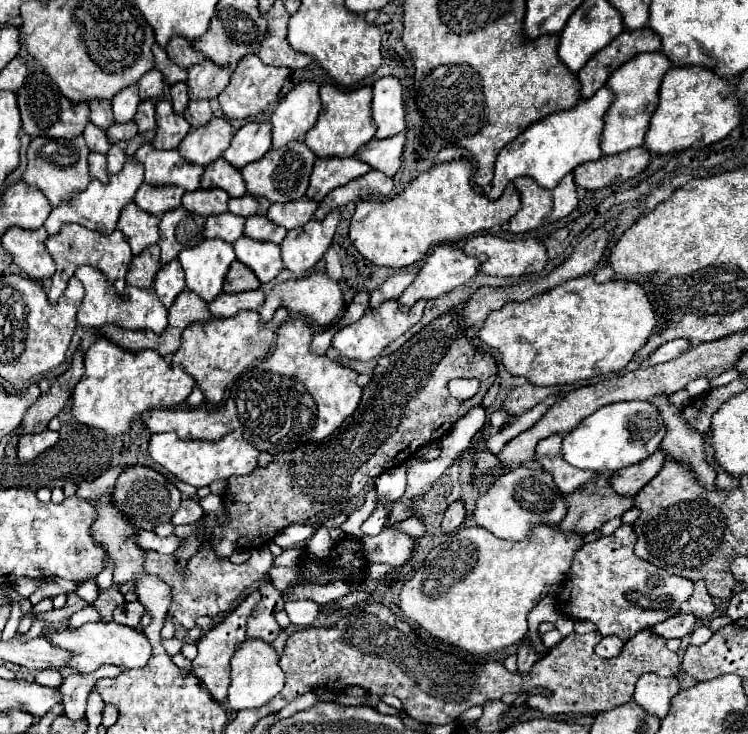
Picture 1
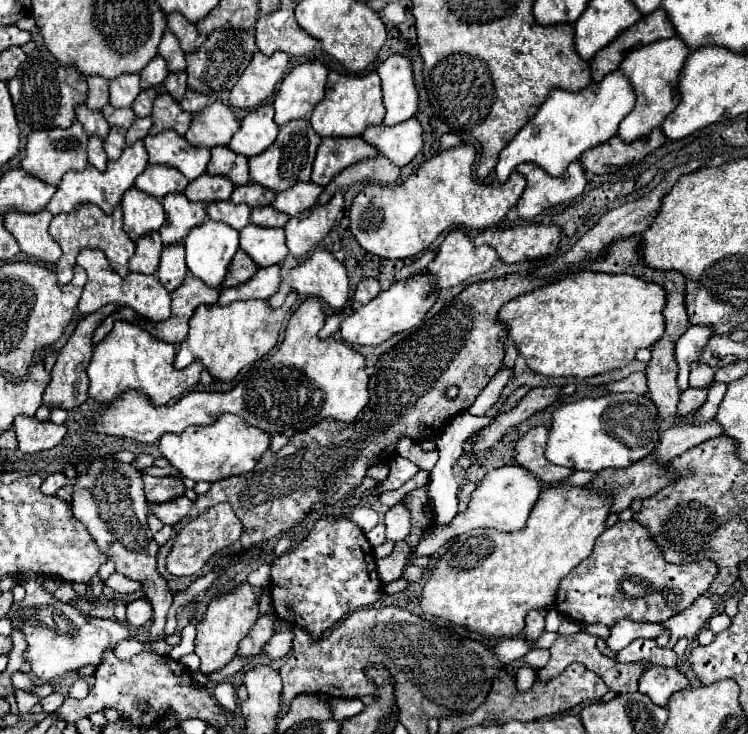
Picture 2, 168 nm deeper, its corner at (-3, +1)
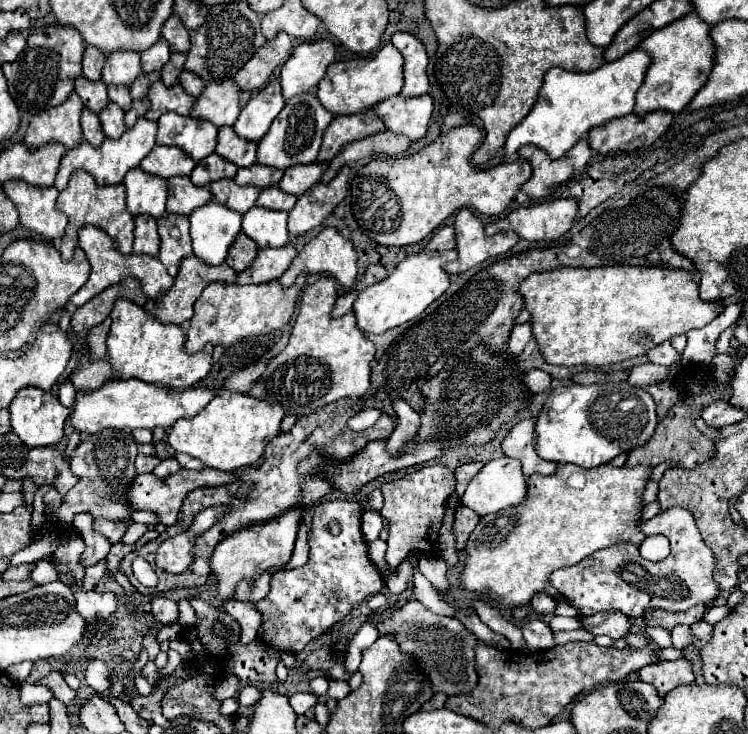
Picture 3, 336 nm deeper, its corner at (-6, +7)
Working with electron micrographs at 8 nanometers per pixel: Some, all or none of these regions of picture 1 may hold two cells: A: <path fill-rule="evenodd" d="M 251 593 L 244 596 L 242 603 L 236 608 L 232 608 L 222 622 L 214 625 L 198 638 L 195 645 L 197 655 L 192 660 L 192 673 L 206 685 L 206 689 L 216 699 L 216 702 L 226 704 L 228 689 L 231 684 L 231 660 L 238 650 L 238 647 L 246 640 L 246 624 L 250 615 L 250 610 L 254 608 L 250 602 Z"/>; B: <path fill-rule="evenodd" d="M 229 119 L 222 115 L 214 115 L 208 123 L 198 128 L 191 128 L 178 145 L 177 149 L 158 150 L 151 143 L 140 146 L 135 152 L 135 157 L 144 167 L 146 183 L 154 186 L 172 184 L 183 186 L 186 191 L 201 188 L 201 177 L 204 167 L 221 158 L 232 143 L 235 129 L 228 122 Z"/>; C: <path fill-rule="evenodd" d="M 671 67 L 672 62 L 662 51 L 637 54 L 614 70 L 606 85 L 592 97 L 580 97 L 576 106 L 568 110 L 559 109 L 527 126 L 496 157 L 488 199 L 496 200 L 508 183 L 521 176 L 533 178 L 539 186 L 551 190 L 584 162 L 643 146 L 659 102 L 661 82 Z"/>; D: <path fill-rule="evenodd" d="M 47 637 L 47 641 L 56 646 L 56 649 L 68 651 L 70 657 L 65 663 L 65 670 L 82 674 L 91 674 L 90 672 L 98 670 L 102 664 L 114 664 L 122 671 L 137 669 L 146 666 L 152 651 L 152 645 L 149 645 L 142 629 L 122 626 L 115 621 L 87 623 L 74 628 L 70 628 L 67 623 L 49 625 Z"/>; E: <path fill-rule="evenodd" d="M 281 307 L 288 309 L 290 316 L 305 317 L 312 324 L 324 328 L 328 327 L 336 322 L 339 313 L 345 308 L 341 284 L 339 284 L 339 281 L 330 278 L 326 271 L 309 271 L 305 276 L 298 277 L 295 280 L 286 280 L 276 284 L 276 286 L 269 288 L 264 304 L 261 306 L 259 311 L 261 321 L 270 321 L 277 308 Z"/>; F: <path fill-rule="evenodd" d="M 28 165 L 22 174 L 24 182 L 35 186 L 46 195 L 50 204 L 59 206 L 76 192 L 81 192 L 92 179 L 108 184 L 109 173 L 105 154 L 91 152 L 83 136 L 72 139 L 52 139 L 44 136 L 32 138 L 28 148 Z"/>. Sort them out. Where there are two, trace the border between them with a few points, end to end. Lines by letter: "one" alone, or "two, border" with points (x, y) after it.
A: one
B: two, border (177, 148), (186, 159), (203, 167)
C: two, border (604, 85), (613, 93), (614, 97), (605, 113), (600, 136), (600, 148), (603, 154)
D: one
E: one
F: two, border (90, 151), (86, 156), (86, 160), (88, 172), (92, 178)

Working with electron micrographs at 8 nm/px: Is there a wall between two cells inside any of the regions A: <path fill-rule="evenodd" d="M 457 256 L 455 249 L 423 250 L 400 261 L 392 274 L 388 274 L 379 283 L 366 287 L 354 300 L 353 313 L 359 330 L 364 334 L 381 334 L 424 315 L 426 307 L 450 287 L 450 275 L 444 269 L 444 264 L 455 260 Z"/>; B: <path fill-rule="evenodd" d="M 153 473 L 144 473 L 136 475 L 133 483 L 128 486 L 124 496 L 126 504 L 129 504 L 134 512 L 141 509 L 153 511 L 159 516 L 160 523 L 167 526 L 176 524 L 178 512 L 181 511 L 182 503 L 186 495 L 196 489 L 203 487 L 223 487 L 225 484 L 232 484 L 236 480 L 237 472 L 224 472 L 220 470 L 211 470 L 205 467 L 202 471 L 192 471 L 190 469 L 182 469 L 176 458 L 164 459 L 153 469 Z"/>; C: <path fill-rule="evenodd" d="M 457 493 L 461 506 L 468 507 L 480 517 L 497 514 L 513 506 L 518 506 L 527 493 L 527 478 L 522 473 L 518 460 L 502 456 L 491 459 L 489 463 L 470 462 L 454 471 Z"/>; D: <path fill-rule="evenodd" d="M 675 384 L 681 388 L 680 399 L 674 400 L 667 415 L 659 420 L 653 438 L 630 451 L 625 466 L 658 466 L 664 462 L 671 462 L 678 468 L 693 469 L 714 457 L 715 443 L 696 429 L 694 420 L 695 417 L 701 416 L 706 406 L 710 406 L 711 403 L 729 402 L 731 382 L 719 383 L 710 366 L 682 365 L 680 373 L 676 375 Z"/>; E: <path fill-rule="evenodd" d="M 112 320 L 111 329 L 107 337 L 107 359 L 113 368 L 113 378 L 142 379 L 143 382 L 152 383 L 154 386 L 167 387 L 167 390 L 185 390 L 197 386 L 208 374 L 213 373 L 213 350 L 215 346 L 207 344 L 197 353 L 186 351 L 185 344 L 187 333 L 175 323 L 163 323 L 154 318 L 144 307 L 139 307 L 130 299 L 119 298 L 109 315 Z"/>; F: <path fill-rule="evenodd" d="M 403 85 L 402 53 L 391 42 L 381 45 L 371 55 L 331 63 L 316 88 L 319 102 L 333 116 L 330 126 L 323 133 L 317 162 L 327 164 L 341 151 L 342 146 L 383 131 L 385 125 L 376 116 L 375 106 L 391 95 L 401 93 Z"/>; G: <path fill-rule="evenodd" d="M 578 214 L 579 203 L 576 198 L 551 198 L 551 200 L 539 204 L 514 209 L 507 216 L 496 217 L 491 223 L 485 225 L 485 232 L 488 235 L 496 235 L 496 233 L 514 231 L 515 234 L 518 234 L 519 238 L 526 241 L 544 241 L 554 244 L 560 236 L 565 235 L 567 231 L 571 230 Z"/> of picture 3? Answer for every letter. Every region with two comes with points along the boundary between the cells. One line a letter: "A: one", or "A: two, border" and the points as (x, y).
A: one
B: two, border (180, 468), (165, 477), (158, 477), (152, 473)
C: two, border (485, 464), (467, 483), (459, 498)
D: one
E: one
F: two, border (374, 107), (370, 106), (358, 113), (333, 116)
G: one

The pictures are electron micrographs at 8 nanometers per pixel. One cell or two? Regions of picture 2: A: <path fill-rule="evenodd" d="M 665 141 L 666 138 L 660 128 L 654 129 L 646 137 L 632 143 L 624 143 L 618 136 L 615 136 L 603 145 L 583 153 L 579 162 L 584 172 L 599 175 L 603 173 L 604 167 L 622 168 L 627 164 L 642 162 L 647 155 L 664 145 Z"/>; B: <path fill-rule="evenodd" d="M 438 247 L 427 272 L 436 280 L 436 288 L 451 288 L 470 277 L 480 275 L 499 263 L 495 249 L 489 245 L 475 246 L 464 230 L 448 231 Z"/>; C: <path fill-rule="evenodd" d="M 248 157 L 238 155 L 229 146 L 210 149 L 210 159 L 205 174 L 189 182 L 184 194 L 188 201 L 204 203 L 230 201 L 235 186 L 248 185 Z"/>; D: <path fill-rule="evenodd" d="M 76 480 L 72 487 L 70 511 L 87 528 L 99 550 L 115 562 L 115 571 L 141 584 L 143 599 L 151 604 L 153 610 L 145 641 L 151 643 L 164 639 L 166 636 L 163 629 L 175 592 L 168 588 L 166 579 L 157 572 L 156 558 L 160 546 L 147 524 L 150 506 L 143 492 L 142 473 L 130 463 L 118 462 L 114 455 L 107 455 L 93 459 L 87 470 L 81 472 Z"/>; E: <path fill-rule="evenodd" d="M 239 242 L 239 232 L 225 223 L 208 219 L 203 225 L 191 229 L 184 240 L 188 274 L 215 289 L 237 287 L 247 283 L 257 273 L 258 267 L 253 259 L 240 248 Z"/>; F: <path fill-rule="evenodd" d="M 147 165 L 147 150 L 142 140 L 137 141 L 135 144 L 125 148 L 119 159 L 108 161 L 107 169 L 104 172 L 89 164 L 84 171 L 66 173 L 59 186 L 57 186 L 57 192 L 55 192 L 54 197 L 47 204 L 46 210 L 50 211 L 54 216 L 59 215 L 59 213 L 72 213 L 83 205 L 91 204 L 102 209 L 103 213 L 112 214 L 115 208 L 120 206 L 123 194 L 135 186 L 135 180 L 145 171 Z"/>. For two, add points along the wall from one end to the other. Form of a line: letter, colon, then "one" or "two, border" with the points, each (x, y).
A: one
B: one
C: two, border (206, 172), (225, 176), (234, 186)
D: one
E: two, border (239, 247), (234, 252), (226, 269), (221, 284), (222, 287)
F: one

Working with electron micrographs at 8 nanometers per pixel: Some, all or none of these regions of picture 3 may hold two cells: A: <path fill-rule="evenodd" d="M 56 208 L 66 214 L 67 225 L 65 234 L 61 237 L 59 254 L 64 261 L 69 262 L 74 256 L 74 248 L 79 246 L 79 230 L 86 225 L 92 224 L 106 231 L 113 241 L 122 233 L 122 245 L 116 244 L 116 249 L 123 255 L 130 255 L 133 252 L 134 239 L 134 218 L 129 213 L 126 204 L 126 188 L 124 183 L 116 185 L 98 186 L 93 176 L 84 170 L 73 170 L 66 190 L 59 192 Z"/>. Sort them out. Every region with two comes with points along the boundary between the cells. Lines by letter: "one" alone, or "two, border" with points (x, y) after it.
A: one

